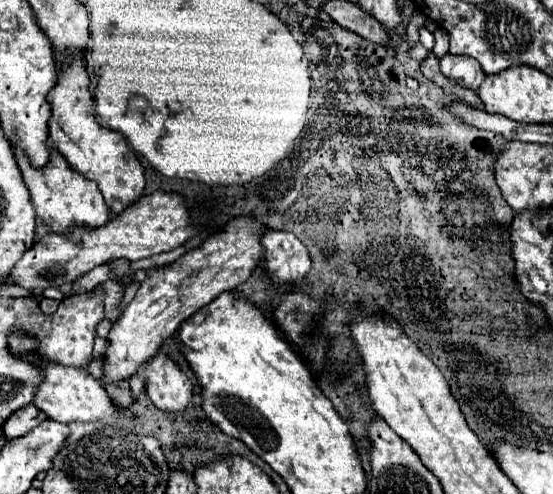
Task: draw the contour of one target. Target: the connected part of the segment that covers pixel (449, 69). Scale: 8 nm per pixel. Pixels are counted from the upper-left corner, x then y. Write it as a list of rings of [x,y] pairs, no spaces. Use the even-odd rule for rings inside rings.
[[[448,53],[444,59],[440,59],[440,69],[446,77],[454,79],[458,85],[472,89],[472,91],[476,91],[486,77],[486,73],[480,69],[478,61],[472,57],[464,57],[464,55],[456,57],[456,55]]]

